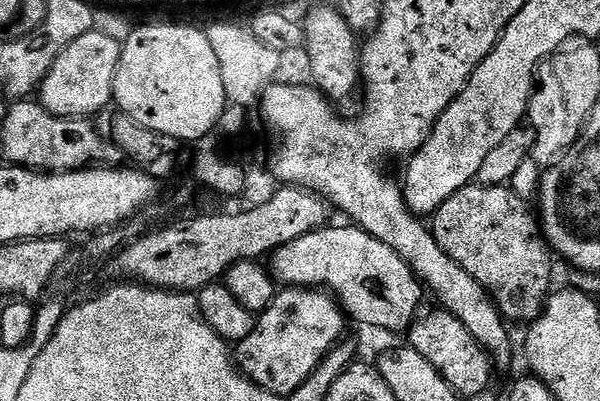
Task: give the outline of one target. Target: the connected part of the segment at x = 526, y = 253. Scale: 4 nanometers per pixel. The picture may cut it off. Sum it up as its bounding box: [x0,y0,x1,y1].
[432,186,552,322]

